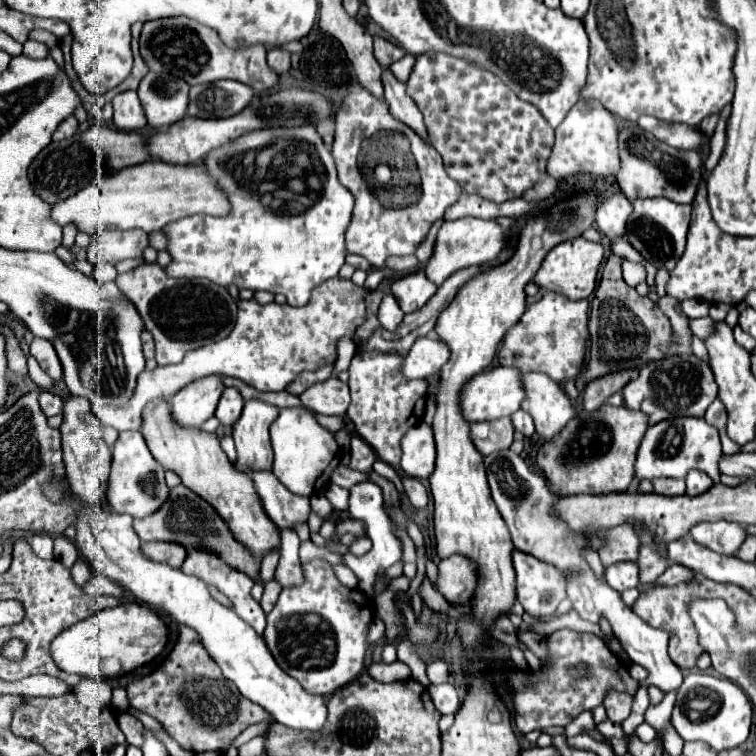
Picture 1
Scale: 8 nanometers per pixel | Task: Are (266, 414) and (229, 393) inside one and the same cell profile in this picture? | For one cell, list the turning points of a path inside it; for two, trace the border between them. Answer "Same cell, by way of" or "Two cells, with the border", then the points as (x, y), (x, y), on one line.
Two cells, with the border (232, 427), (235, 426), (235, 423), (240, 419), (240, 414), (243, 412), (244, 409), (244, 402)

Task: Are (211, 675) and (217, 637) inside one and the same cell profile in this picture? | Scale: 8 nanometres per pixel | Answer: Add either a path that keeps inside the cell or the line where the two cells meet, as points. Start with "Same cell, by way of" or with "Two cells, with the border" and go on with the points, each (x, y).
Two cells, with the border (180, 624), (188, 625), (197, 632), (198, 642), (207, 650), (209, 657), (219, 666), (223, 677), (227, 681), (234, 683), (244, 698)

